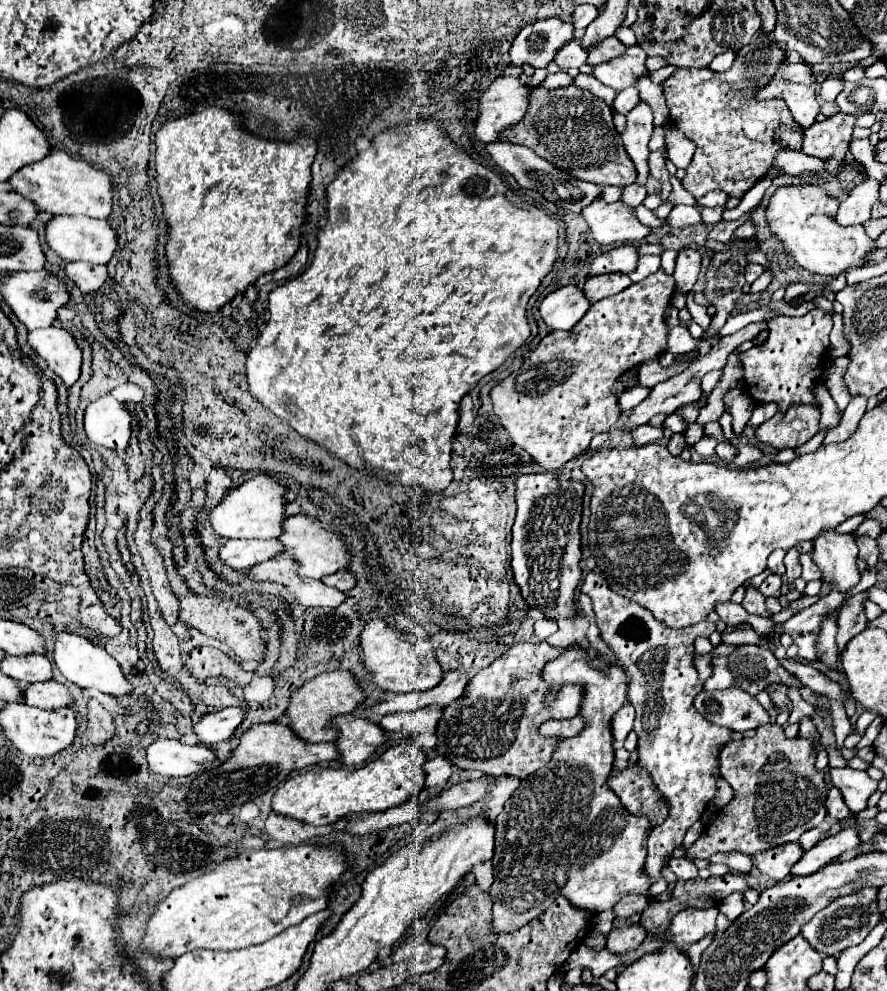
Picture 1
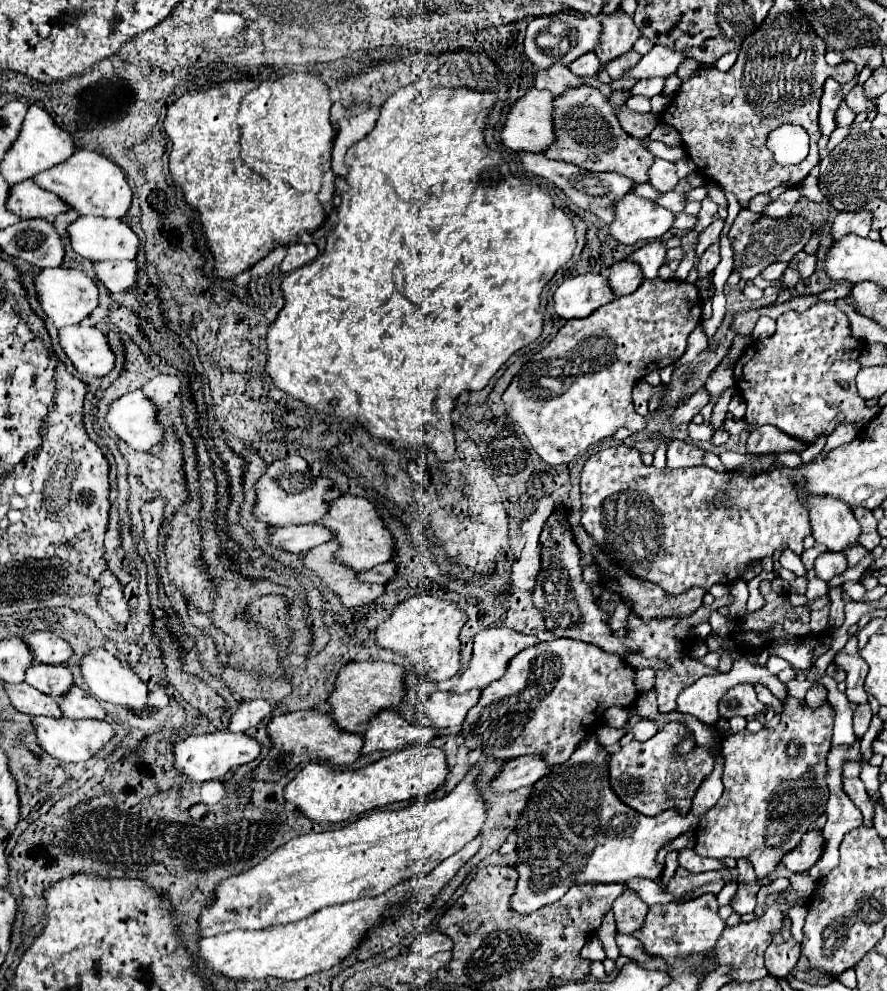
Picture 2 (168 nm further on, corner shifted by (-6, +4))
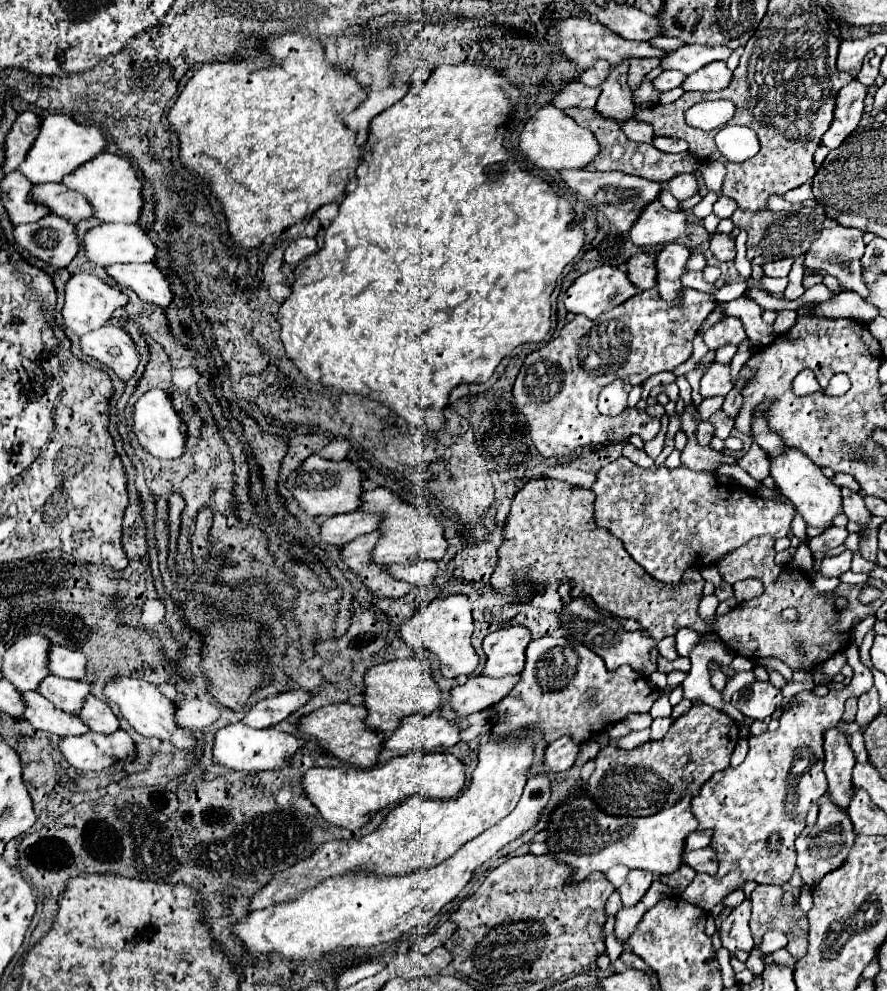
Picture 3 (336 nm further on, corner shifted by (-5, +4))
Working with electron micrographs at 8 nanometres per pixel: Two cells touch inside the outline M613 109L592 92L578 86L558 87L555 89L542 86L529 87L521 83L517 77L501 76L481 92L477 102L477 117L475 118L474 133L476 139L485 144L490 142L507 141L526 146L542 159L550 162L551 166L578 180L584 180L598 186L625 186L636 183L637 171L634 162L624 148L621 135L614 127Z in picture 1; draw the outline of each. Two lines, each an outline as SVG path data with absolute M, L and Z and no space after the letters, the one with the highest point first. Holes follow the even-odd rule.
M501 76L495 78L493 82L481 92L477 102L477 117L475 118L474 133L476 139L485 144L499 141L502 130L515 126L526 113L529 97L529 85L521 83L517 77Z
M542 86L529 87L528 107L524 117L515 126L505 128L499 135L501 141L513 142L526 146L542 159L550 162L551 166L565 174L569 174L578 180L584 180L598 186L625 186L636 183L637 171L634 162L624 148L621 135L614 127L613 109L592 92L578 88L578 86L558 87L555 89L543 88Z

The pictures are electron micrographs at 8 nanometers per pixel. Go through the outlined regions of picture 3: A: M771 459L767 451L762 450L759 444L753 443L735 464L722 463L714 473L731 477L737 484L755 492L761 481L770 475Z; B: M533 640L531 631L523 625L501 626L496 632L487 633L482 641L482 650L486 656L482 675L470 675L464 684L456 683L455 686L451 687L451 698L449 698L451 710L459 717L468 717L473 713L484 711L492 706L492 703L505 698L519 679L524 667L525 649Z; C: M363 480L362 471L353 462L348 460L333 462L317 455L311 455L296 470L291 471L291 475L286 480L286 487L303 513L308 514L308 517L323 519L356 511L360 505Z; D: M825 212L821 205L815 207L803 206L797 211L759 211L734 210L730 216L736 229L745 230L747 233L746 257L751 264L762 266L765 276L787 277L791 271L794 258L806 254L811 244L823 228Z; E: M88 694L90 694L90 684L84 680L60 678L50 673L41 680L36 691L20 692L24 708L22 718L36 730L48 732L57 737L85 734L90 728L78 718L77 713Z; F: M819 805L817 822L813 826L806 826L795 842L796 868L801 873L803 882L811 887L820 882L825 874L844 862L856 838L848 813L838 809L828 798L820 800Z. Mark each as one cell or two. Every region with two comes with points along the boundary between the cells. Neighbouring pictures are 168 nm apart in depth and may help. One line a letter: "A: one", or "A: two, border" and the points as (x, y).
A: two, border (735, 463), (748, 473), (760, 483)
B: two, border (481, 675), (489, 677), (518, 675)
C: one
D: two, border (793, 259), (785, 257), (769, 261), (762, 267)
E: two, border (36, 690), (60, 709), (76, 715)
F: one

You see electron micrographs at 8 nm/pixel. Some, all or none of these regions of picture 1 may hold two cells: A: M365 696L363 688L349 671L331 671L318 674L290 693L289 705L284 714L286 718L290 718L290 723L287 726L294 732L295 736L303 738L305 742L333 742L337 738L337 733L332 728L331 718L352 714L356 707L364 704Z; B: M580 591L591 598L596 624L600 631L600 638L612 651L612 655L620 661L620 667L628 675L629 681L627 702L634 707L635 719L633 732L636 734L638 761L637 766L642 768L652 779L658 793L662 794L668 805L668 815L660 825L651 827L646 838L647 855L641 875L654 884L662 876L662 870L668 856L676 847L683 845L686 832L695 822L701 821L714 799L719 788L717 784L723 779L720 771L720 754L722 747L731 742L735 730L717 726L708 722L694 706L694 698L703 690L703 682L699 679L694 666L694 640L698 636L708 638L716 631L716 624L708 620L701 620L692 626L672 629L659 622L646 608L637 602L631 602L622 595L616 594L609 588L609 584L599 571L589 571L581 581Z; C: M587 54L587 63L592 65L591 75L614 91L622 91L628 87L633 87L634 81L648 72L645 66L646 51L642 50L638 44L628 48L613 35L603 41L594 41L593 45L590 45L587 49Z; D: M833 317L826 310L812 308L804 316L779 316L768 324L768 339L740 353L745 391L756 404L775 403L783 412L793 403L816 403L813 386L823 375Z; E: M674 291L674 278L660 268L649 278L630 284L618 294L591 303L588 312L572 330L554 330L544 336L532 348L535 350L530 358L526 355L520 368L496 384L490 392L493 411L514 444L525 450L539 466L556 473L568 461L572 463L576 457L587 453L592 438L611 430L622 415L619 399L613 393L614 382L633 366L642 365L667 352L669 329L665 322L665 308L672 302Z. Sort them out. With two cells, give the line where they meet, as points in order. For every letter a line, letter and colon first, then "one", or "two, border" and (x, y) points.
A: one
B: one
C: two, border (626, 46), (624, 52), (620, 55), (592, 65)
D: one
E: one

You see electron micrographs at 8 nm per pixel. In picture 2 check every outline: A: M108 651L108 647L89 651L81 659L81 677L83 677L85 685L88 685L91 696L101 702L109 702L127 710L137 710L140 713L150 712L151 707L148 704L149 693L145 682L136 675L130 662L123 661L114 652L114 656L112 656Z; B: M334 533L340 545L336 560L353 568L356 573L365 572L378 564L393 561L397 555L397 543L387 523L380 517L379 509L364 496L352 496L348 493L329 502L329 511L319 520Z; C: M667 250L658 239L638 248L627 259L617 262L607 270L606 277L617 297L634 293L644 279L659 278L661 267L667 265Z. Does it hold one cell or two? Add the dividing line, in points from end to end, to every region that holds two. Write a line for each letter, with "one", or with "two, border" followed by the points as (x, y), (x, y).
A: one
B: one
C: two, border (627, 259), (634, 261), (639, 266), (645, 278)

